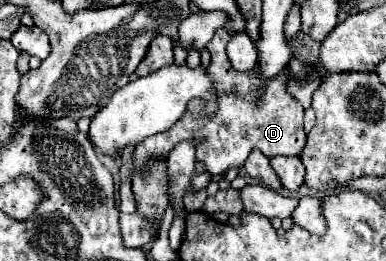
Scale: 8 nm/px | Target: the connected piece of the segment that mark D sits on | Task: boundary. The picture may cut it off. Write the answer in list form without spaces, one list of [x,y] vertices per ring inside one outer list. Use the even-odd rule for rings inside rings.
[[[217,29],[215,37],[207,45],[207,51],[211,53],[207,75],[217,95],[217,111],[213,115],[205,115],[203,105],[191,101],[187,113],[169,131],[165,131],[163,135],[153,135],[151,139],[145,139],[143,143],[139,143],[139,147],[135,147],[131,177],[145,171],[149,165],[163,161],[169,151],[181,141],[195,143],[197,161],[203,163],[213,177],[221,175],[229,167],[243,167],[253,149],[259,149],[267,157],[301,155],[307,137],[303,131],[303,107],[299,107],[299,103],[295,103],[295,99],[287,95],[283,87],[283,75],[279,75],[279,79],[275,79],[275,83],[267,87],[267,93],[263,93],[263,111],[255,111],[255,71],[239,73],[231,67],[225,53],[229,39],[231,35],[225,29]],[[201,139],[205,139],[205,143],[201,143]]]

